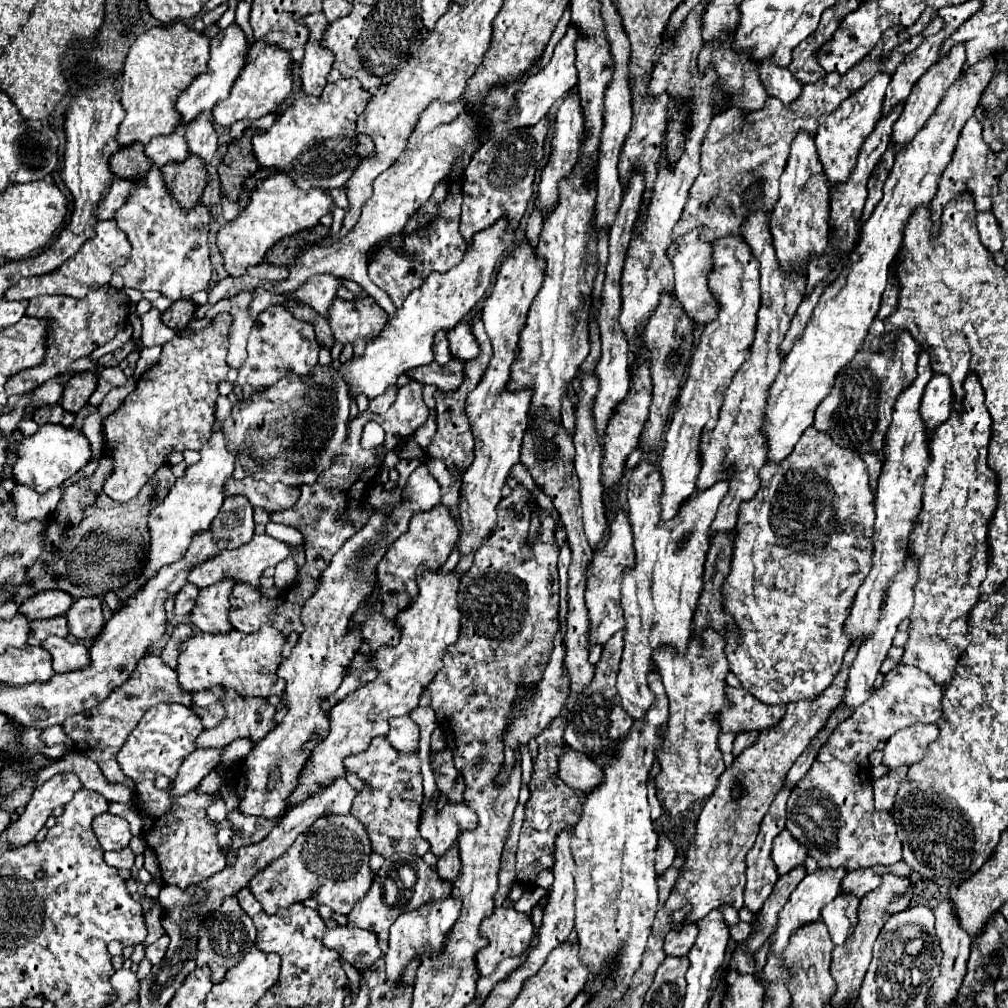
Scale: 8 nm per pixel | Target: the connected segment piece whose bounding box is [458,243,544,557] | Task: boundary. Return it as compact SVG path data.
M528 243L516 247L506 261L500 265L496 285L492 295L486 299L482 309L482 321L486 325L486 333L492 339L492 359L482 375L478 387L466 399L466 415L474 435L474 463L462 475L460 487L460 521L462 533L458 539L460 555L476 553L490 537L496 525L496 505L502 499L502 487L508 479L510 467L520 459L522 435L528 429L528 409L530 409L530 389L510 391L510 367L518 359L518 337L524 329L528 309L542 285L544 263L534 255Z

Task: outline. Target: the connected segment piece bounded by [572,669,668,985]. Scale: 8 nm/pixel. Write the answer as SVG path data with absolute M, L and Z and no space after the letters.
M650 673L650 689L652 693L656 693L656 701L654 705L648 709L646 713L646 721L634 721L630 733L622 739L622 745L618 747L618 755L616 759L604 769L604 783L590 793L590 797L586 797L586 803L584 803L584 809L582 809L582 817L580 821L576 823L574 827L574 833L572 833L572 855L574 855L574 861L576 861L576 871L574 871L574 879L576 879L576 931L578 931L578 943L580 943L580 959L586 967L590 967L590 981L594 979L594 975L600 973L602 965L604 963L612 963L616 959L616 955L620 955L620 963L618 963L618 979L624 981L624 985L630 985L630 979L634 975L634 971L638 969L638 965L642 963L642 955L644 955L644 949L646 949L646 939L650 935L650 927L652 927L652 921L654 921L654 915L656 915L656 907L658 907L658 885L656 885L656 871L654 871L654 851L656 851L656 835L654 835L654 827L652 827L652 819L650 819L650 805L648 805L648 799L646 799L646 781L648 781L648 773L656 761L656 753L658 749L662 747L662 731L666 729L666 721L668 721L668 697L664 693L664 685L660 681L660 675L656 673Z

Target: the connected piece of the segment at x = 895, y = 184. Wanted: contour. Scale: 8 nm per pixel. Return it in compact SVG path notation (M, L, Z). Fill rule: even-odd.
M992 57L966 67L960 79L946 91L942 103L938 105L938 111L922 127L922 133L918 133L914 141L898 153L894 167L884 183L884 199L876 205L874 213L864 223L860 241L850 253L850 263L846 263L840 277L822 293L804 335L786 355L782 371L770 389L770 405L766 409L764 423L764 433L770 445L768 459L782 461L794 449L804 429L812 425L816 407L834 387L838 371L860 351L868 329L878 315L888 269L902 245L908 219L916 209L926 207L934 199L938 181L946 165L950 163L958 135L964 123L974 115L974 107L978 105L982 91L988 87L992 75Z

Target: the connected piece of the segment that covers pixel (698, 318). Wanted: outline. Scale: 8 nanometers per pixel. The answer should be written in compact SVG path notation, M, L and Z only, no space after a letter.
M702 227L694 229L682 237L676 237L668 249L668 257L670 257L670 261L674 265L674 273L676 273L674 293L678 293L678 299L682 303L684 311L696 323L710 323L718 315L718 301L714 301L714 295L710 293L710 287L708 287L708 275L710 275L710 269L714 267L714 261L712 261L712 243L700 241L700 231L702 231Z

